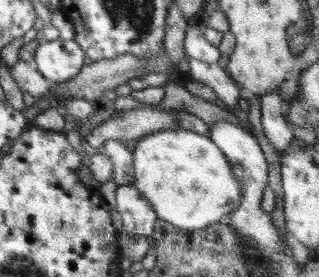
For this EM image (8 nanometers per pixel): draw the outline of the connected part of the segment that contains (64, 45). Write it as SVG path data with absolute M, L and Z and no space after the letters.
M59 37L39 44L32 62L48 82L58 84L77 76L85 67L84 58L85 52L76 41Z

